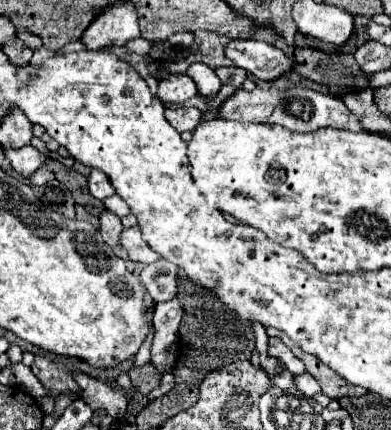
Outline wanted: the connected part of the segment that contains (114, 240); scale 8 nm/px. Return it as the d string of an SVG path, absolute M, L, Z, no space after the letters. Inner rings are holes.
M105 209L105 211L99 215L99 223L101 223L101 229L99 229L99 231L101 231L103 241L113 247L115 255L127 259L127 253L125 253L123 249L119 249L119 233L121 233L121 229L123 229L121 219L119 219L115 213L111 213L109 209Z

